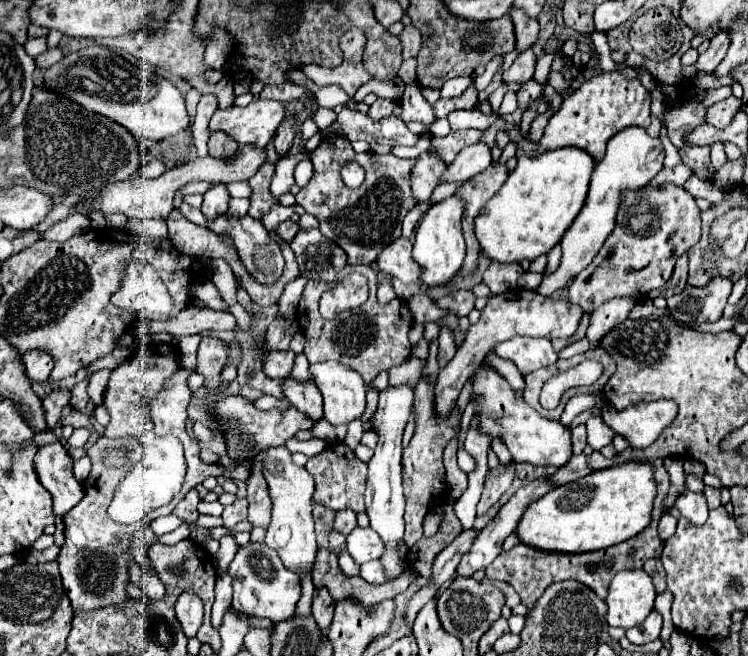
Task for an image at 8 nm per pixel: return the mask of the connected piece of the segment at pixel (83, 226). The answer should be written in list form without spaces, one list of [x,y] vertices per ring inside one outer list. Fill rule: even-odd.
[[[69,215],[65,219],[61,219],[59,223],[55,223],[51,229],[47,229],[45,233],[41,233],[41,239],[47,241],[65,241],[67,237],[73,237],[75,233],[85,233],[91,229],[91,221],[85,215]]]

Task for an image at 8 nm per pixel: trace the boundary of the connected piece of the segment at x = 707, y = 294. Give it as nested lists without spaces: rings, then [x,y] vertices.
[[[719,279],[719,283],[707,287],[687,285],[681,293],[667,299],[667,309],[681,321],[717,321],[723,315],[731,287],[729,279]]]

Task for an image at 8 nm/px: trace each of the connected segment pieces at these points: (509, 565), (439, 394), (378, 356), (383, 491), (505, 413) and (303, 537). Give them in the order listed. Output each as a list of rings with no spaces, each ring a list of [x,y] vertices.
[[[659,467],[655,471],[655,483],[657,483],[657,497],[653,501],[653,511],[651,511],[651,523],[645,527],[645,531],[641,531],[639,535],[635,535],[629,541],[623,541],[619,545],[613,545],[609,549],[601,549],[601,551],[591,551],[591,553],[577,553],[577,555],[559,555],[559,553],[545,553],[545,551],[535,551],[527,545],[515,545],[511,551],[503,551],[487,569],[487,577],[489,579],[497,579],[497,581],[505,581],[509,585],[515,587],[515,591],[521,595],[521,603],[527,607],[527,615],[533,609],[535,601],[543,595],[543,591],[555,583],[555,581],[565,581],[565,579],[577,579],[585,585],[589,585],[601,599],[607,597],[607,587],[609,581],[613,579],[613,575],[617,571],[623,569],[641,569],[643,563],[651,557],[661,557],[663,551],[663,541],[657,535],[657,523],[659,517],[663,515],[663,499],[667,495],[669,489],[669,475],[665,473],[665,467]]]
[[[513,289],[513,291],[507,291],[505,295],[489,297],[487,305],[481,309],[481,319],[475,325],[469,325],[465,343],[457,349],[451,363],[447,367],[443,367],[439,373],[439,379],[435,385],[435,405],[433,405],[433,407],[437,407],[437,415],[449,415],[449,411],[453,411],[455,401],[457,401],[465,381],[483,363],[485,355],[491,351],[491,347],[497,341],[507,341],[517,335],[547,337],[547,339],[571,337],[577,331],[581,317],[583,317],[583,311],[575,303],[569,303],[565,299],[555,301],[553,297],[543,297],[537,291]]]
[[[347,265],[347,273],[359,271],[369,281],[369,299],[363,303],[363,307],[345,311],[335,319],[323,319],[319,315],[319,297],[325,291],[325,283],[321,281],[309,281],[299,305],[297,305],[297,319],[303,329],[303,335],[307,339],[305,343],[305,355],[309,363],[319,361],[337,361],[353,371],[357,371],[363,381],[369,385],[381,371],[389,371],[391,367],[401,365],[409,353],[411,343],[407,339],[409,327],[411,327],[411,313],[409,307],[401,299],[393,299],[391,303],[381,305],[375,297],[375,271],[369,265]]]
[[[407,385],[401,387],[389,387],[383,393],[379,393],[379,407],[373,417],[373,431],[379,435],[375,455],[369,461],[369,473],[367,473],[367,491],[365,491],[365,505],[367,515],[371,519],[371,527],[379,533],[381,541],[385,543],[385,555],[381,555],[381,565],[385,571],[387,581],[397,579],[405,569],[405,557],[397,555],[397,543],[403,539],[403,509],[405,509],[405,497],[401,487],[401,437],[403,429],[409,419],[409,409],[413,405],[413,391]]]
[[[483,367],[473,375],[473,397],[475,415],[479,417],[479,431],[491,439],[501,439],[517,463],[533,463],[539,467],[559,469],[569,461],[571,453],[571,435],[569,429],[559,421],[549,421],[541,417],[533,407],[529,407],[511,385],[493,369]]]
[[[271,449],[269,455],[263,457],[263,477],[267,481],[269,497],[273,501],[273,519],[265,535],[265,543],[279,553],[287,569],[297,573],[299,577],[309,575],[317,553],[311,517],[311,497],[315,491],[313,475],[309,475],[305,467],[299,467],[291,461],[289,449]]]

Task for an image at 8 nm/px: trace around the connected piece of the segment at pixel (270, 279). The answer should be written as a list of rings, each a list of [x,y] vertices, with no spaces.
[[[181,203],[181,205],[177,207],[177,211],[179,211],[187,221],[191,221],[191,223],[195,223],[195,225],[205,225],[205,227],[211,229],[217,235],[228,235],[231,241],[233,241],[233,247],[235,247],[235,251],[237,251],[239,261],[243,263],[243,267],[251,273],[251,277],[253,277],[257,283],[261,283],[261,285],[273,285],[273,283],[281,277],[285,261],[283,261],[279,243],[269,237],[267,229],[263,227],[261,221],[253,219],[251,215],[229,218],[226,217],[226,215],[221,215],[215,219],[215,221],[207,221],[207,219],[203,217],[201,209],[193,209],[193,207],[185,205],[185,203]]]

